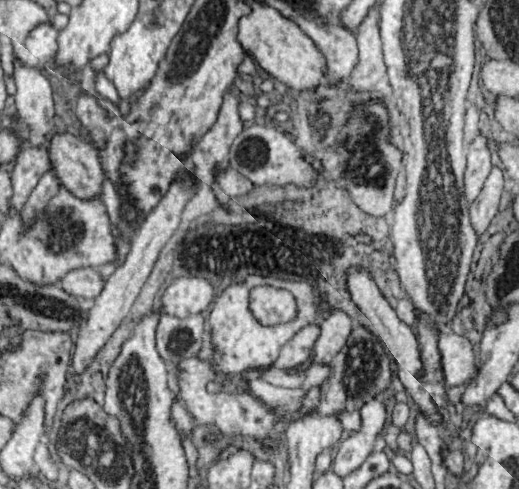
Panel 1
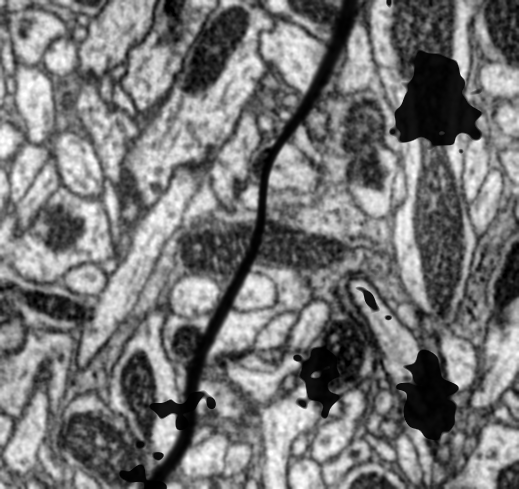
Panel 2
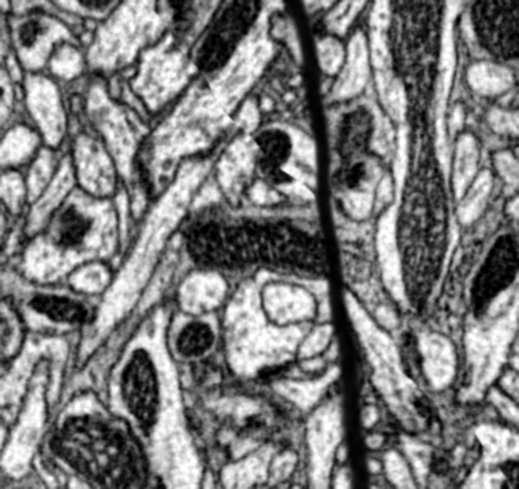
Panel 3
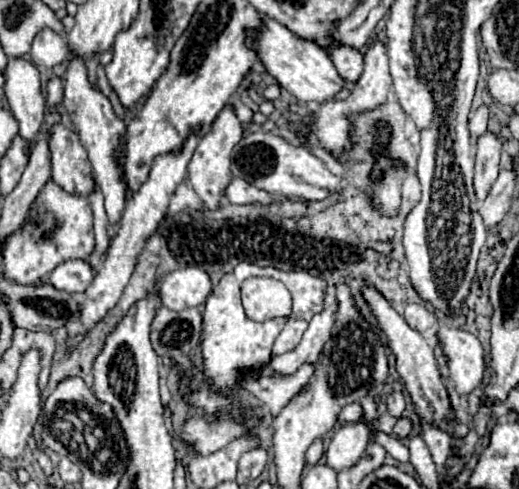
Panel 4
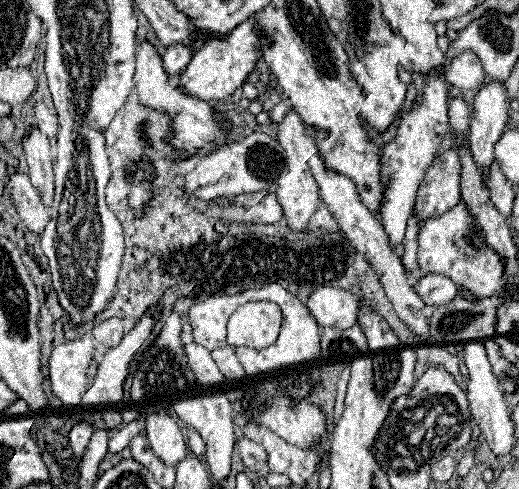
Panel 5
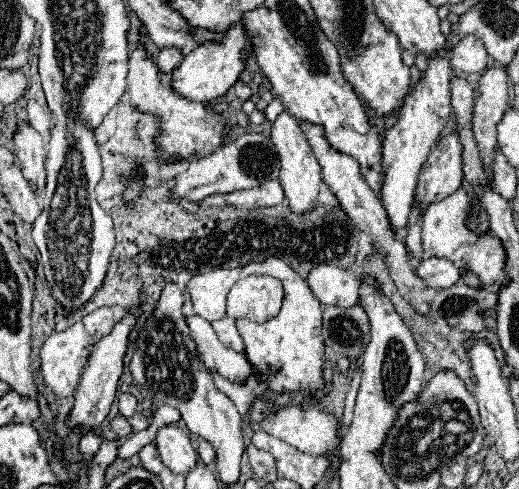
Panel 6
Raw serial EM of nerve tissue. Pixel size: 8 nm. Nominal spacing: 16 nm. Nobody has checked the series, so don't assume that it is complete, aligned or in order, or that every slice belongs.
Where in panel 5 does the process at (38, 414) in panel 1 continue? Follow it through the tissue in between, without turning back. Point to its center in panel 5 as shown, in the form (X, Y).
(488, 408)

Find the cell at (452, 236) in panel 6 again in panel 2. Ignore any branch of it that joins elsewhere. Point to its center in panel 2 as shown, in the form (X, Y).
(72, 230)

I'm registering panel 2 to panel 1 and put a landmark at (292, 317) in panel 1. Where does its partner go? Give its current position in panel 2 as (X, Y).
(270, 302)

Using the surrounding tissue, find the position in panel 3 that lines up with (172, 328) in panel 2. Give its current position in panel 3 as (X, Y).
(178, 327)

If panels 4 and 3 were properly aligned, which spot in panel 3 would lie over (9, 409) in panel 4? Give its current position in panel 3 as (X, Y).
(16, 426)

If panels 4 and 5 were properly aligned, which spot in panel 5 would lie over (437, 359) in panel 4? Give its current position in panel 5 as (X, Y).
(94, 373)

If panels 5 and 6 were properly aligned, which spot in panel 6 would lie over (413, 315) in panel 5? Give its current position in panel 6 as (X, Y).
(416, 298)

